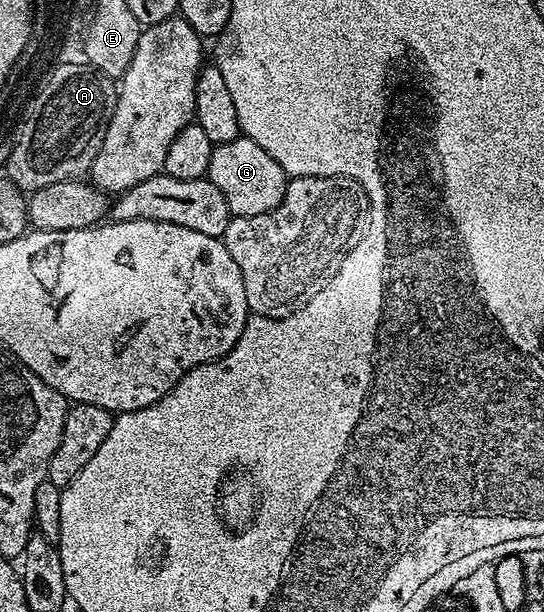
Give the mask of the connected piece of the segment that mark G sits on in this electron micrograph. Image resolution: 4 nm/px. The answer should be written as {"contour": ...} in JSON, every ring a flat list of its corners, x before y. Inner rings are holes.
{"contour":[[242,136,220,146,212,145,209,168,205,177,213,184,217,184,221,196,225,196,225,204,229,204,229,212,237,218,261,216,265,212,277,208,277,204,281,204,281,200,285,196,289,181,289,175,281,168,281,164,277,164,277,160,273,160,273,156,269,156,269,152,265,152,265,148,261,148,261,144]]}

